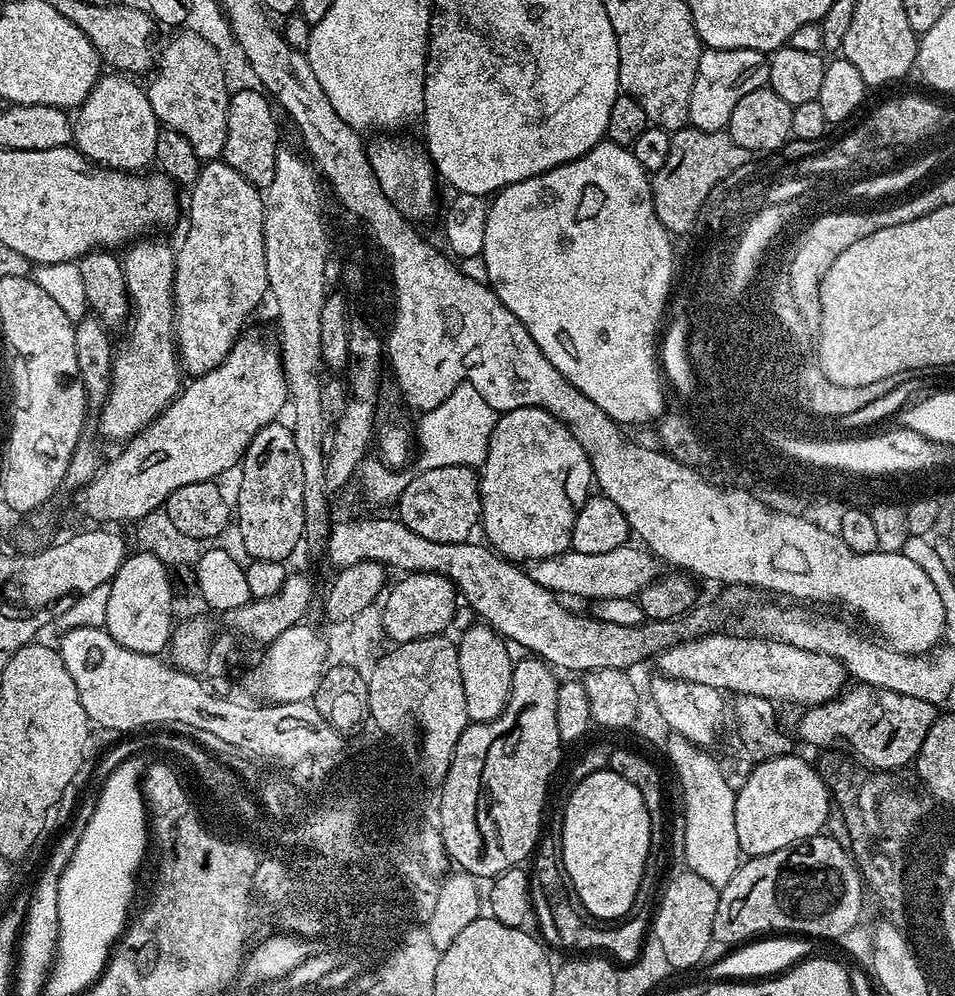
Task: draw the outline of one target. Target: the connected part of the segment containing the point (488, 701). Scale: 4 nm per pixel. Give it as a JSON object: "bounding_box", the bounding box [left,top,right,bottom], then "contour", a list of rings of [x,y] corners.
{"bounding_box":[458,622,514,724],"contour":[[[475,622],[458,636],[458,670],[462,670],[462,690],[466,690],[466,710],[471,723],[481,724],[498,718],[508,705],[512,689],[514,656],[508,653],[504,637],[483,622]]]}

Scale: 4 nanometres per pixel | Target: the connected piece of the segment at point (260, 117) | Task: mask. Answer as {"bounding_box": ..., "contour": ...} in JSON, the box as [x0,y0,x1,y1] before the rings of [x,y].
{"bounding_box":[222,90,282,186],"contour":[[[242,90],[228,97],[228,117],[226,118],[226,146],[222,157],[242,178],[257,186],[266,186],[274,178],[276,152],[282,147],[280,128],[272,113],[274,104],[263,91]]]}

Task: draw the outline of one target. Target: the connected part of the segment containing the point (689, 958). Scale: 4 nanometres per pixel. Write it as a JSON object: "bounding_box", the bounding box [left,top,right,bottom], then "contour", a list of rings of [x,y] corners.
{"bounding_box":[650,870,720,970],"contour":[[[681,870],[662,888],[650,921],[650,932],[658,938],[672,970],[694,967],[707,954],[708,947],[713,947],[712,931],[716,925],[719,897],[720,889],[687,870]]]}

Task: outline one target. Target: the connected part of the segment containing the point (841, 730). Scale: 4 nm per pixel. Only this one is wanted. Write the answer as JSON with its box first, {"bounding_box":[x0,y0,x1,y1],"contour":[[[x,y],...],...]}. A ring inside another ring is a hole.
{"bounding_box":[800,684,938,770],"contour":[[[866,684],[852,687],[841,692],[830,702],[809,707],[805,711],[808,713],[800,720],[801,738],[816,748],[824,748],[820,750],[831,749],[831,744],[840,744],[845,740],[852,747],[852,756],[872,770],[900,770],[903,764],[911,765],[920,753],[926,734],[930,734],[930,726],[934,726],[938,715],[937,705],[907,694],[894,693],[893,690],[872,688]]]}

